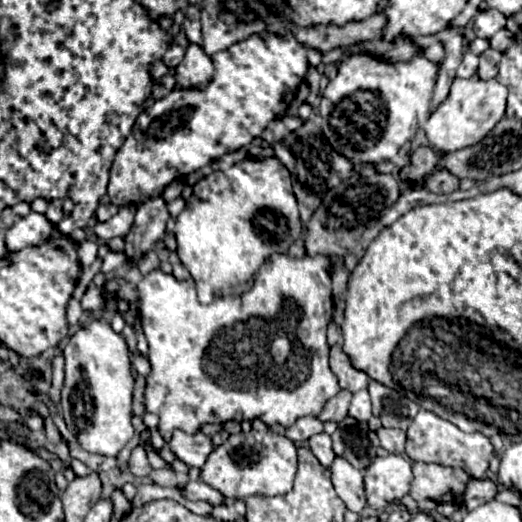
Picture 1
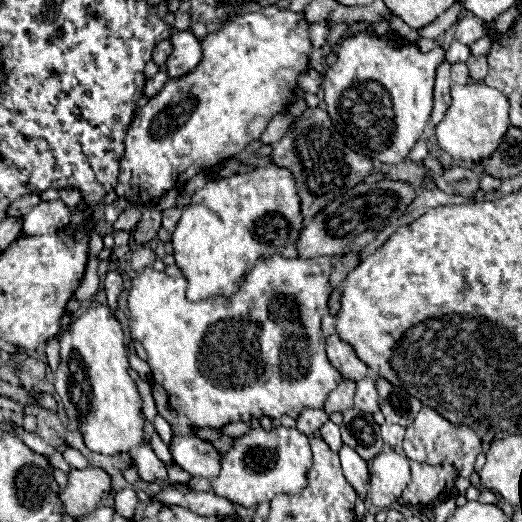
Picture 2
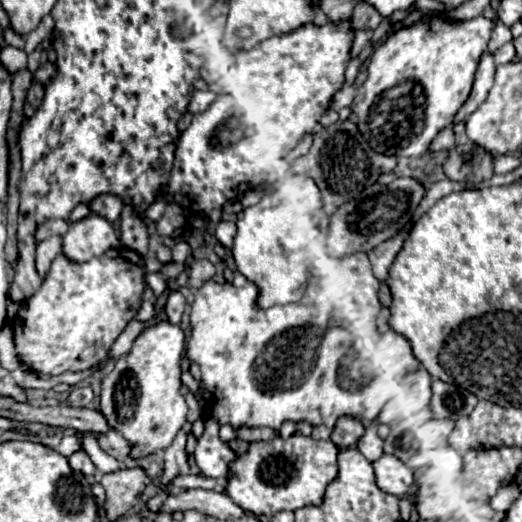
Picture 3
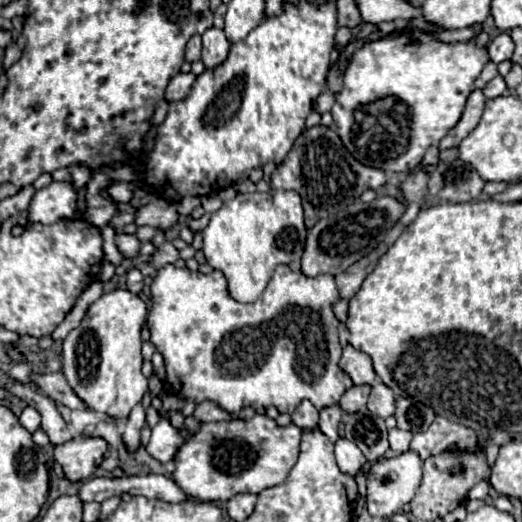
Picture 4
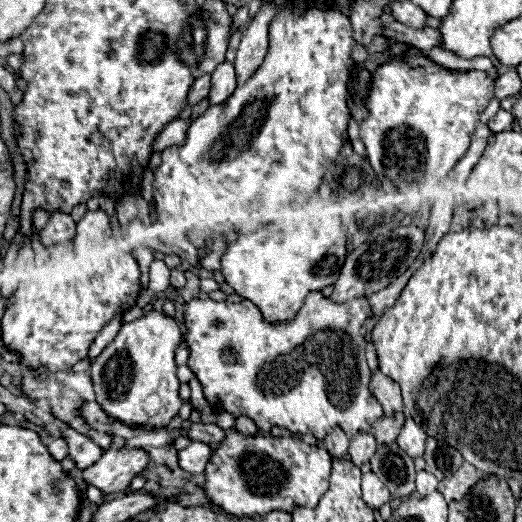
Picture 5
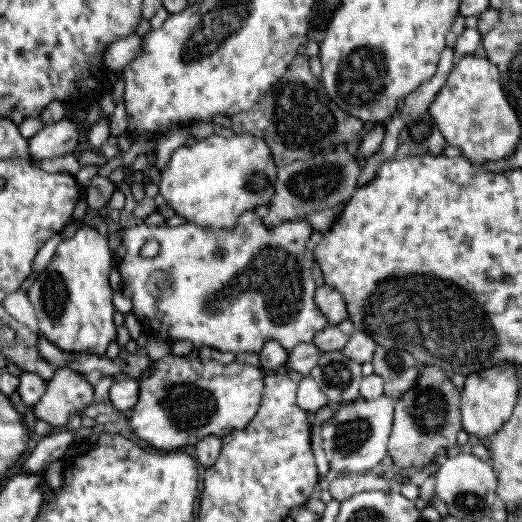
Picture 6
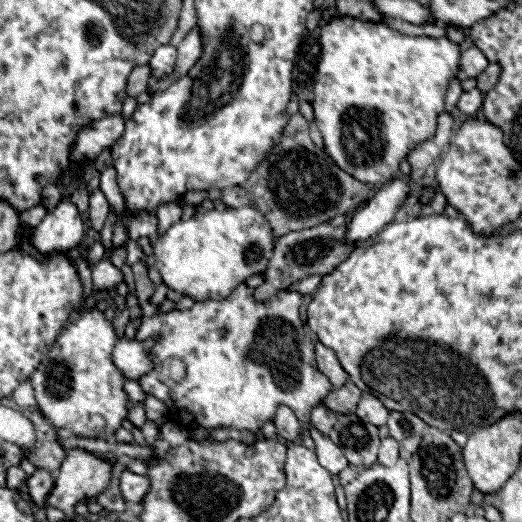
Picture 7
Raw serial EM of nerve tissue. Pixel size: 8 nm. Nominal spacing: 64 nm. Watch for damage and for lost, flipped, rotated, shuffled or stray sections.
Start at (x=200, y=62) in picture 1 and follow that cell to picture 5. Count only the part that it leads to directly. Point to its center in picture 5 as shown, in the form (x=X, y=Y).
(x=224, y=85)

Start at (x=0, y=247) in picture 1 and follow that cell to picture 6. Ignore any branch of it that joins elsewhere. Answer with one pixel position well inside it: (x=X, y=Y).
(x=8, y=142)

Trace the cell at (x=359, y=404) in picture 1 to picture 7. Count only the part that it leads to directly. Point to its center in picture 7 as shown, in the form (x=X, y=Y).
(x=374, y=411)

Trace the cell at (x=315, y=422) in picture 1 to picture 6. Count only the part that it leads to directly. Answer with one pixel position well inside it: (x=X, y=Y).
(x=273, y=357)

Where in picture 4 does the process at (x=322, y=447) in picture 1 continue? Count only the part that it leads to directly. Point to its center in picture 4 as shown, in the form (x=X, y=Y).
(x=329, y=417)

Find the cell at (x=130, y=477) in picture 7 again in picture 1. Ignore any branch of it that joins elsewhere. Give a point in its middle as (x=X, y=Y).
(x=194, y=449)

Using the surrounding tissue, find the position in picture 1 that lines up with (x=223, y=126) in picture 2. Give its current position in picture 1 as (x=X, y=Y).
(x=225, y=126)

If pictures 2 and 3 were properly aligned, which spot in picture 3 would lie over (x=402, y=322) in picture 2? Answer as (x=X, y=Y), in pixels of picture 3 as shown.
(x=451, y=321)

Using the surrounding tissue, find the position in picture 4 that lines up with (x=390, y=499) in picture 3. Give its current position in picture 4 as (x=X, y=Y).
(x=350, y=487)

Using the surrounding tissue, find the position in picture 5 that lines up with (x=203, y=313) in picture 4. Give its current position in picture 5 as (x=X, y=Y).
(x=234, y=342)

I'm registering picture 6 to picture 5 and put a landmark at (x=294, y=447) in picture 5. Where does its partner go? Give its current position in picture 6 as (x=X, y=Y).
(x=228, y=374)

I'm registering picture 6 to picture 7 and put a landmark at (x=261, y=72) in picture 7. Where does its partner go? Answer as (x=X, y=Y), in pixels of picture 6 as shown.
(x=272, y=12)

